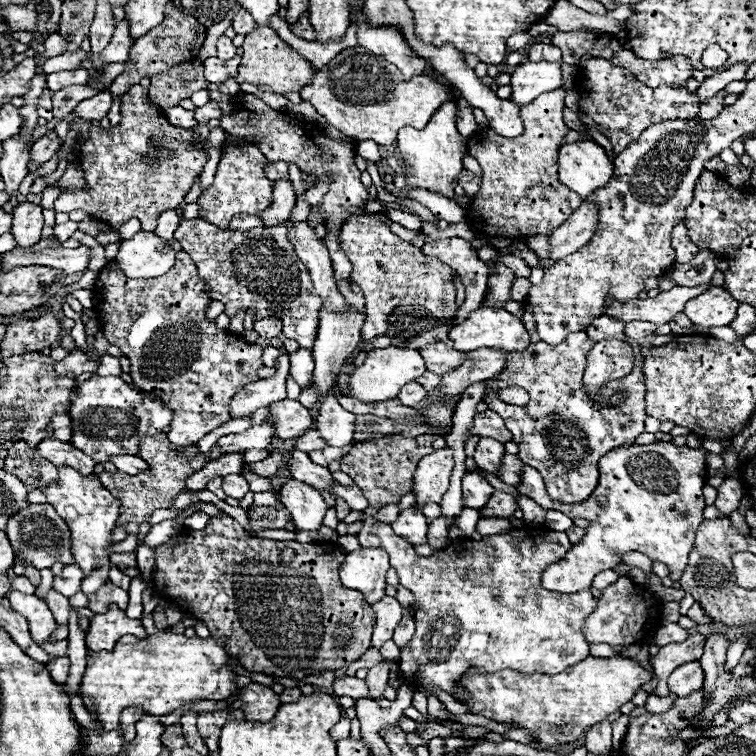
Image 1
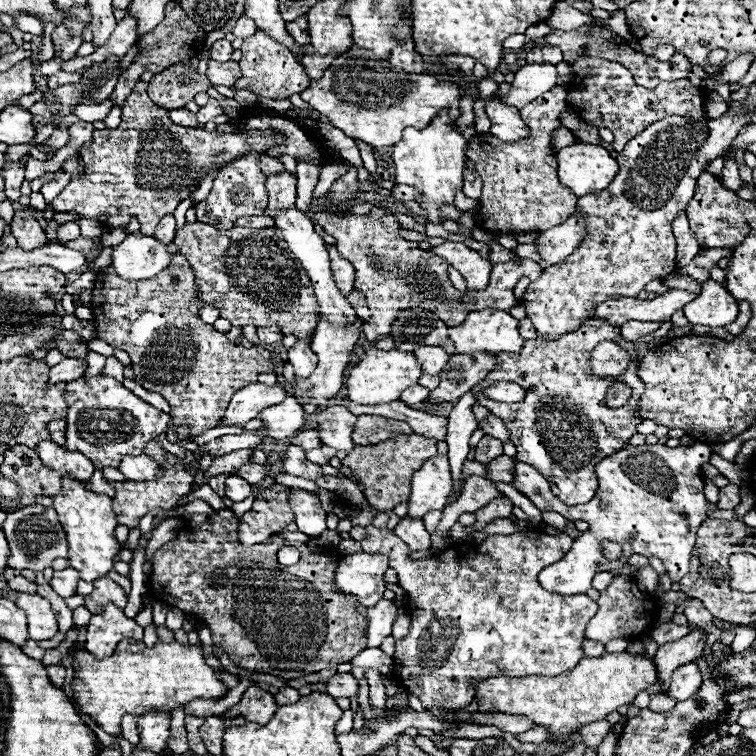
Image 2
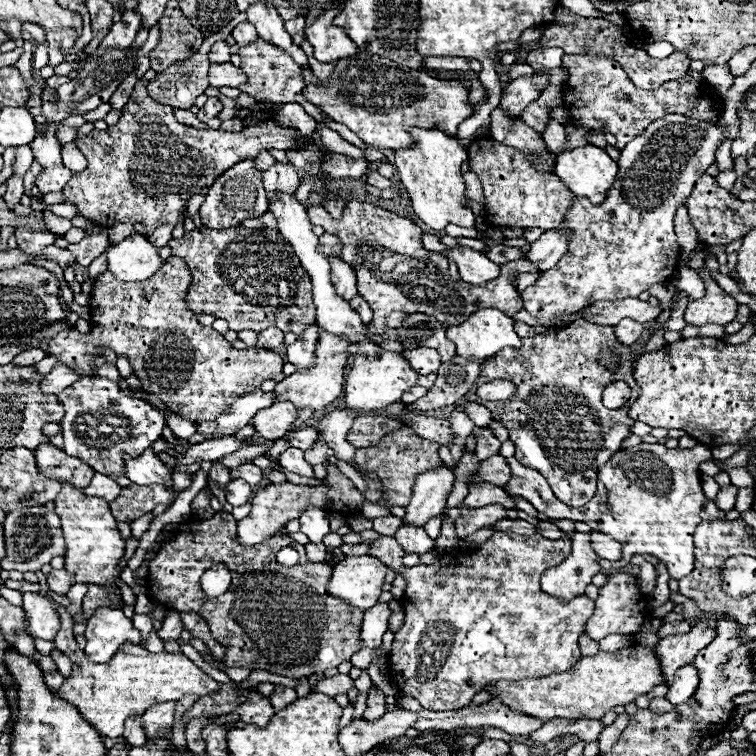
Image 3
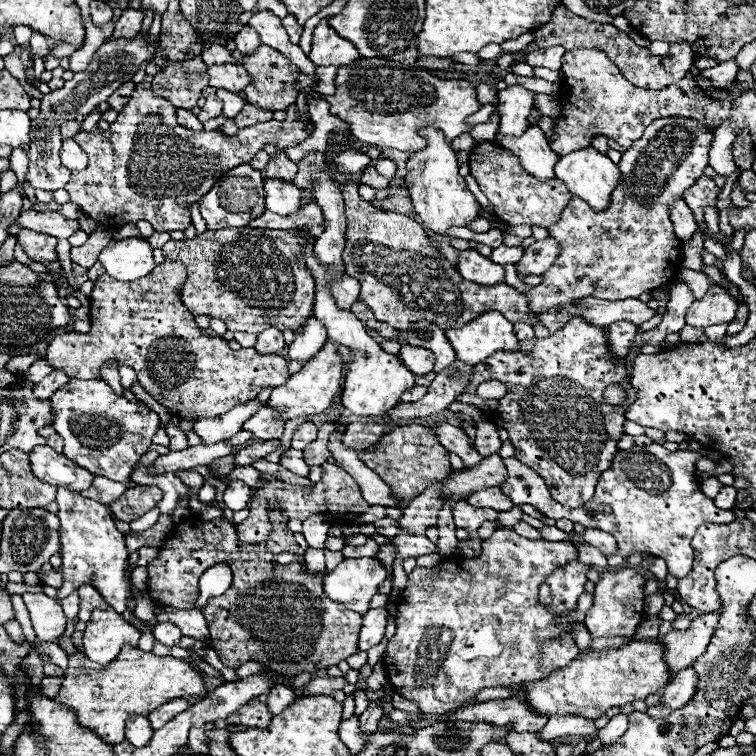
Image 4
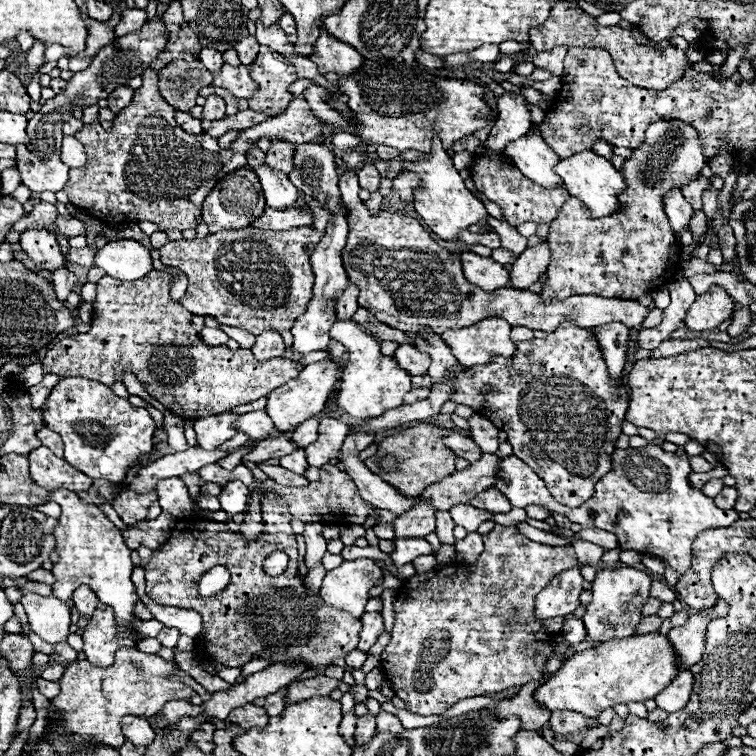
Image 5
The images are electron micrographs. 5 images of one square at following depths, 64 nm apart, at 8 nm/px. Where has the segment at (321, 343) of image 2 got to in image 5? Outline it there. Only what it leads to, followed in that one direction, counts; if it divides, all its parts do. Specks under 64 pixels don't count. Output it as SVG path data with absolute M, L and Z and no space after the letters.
M330 356L322 362L314 362L314 364L308 364L298 378L286 382L284 386L276 388L274 392L270 392L268 396L268 404L266 404L266 414L272 418L274 422L274 428L278 432L290 432L294 430L298 424L302 424L304 420L316 416L322 412L330 392L334 390L334 384L336 384L336 374L338 374L338 366L330 360Z

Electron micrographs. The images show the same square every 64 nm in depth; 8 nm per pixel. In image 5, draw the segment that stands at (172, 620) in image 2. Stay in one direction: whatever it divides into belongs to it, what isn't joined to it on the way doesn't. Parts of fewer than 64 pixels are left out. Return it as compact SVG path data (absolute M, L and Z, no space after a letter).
M164 628L164 630L158 634L158 640L162 642L162 646L166 646L166 648L174 648L178 636L180 636L180 632L178 632L176 628Z

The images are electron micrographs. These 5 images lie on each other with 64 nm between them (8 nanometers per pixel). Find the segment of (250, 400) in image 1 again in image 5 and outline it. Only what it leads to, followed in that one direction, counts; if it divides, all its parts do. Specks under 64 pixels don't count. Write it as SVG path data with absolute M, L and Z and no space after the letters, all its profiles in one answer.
M230 412L208 416L208 418L198 418L194 422L198 448L202 448L202 450L214 450L220 444L224 444L226 440L230 440L236 434L234 428L230 428L230 424L236 418L238 416L236 414L230 414Z

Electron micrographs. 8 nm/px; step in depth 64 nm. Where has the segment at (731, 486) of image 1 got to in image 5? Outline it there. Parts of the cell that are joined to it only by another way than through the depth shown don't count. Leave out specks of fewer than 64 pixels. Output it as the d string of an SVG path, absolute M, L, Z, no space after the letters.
M724 486L724 488L722 488L722 492L714 498L714 502L716 502L716 506L718 506L718 508L728 510L728 508L734 508L736 498L738 498L736 488L728 488L728 486Z

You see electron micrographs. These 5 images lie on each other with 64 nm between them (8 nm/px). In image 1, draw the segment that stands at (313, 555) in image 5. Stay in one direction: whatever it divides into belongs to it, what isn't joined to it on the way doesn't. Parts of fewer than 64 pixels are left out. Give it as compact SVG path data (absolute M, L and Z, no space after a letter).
M290 480L282 486L282 502L292 514L298 530L318 530L328 510L318 490L298 480Z

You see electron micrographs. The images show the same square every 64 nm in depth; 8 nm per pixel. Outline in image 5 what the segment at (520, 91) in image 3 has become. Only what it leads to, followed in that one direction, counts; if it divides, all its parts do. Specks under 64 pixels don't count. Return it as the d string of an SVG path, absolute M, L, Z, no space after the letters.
M520 92L504 94L498 98L498 120L490 130L484 146L496 154L504 154L508 142L522 138L532 126L526 100Z

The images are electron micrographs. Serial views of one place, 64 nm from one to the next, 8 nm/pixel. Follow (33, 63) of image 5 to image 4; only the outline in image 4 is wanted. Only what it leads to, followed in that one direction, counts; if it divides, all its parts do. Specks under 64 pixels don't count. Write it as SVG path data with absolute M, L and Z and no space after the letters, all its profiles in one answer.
M32 34L32 40L30 40L30 60L36 60L36 58L46 58L48 56L48 42L42 34Z

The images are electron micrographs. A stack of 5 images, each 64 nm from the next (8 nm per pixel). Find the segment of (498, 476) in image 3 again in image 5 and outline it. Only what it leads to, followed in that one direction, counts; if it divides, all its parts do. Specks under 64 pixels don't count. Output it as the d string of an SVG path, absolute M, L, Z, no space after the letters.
M484 454L478 462L470 464L464 470L456 470L454 474L430 484L420 494L436 510L450 510L456 504L470 504L480 492L488 490L494 484L494 470L498 470L498 458L492 454Z

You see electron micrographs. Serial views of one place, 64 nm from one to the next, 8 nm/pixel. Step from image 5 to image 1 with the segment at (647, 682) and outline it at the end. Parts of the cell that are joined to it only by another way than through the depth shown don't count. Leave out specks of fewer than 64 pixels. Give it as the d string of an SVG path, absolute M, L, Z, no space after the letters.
M618 654L612 658L588 656L554 676L518 674L512 670L480 674L478 668L472 668L462 678L462 684L470 694L466 706L472 714L480 714L502 724L516 722L530 732L540 732L536 742L556 746L578 740L586 728L604 720L622 704L630 702L642 684L650 682L652 678L652 672L640 666L636 660Z

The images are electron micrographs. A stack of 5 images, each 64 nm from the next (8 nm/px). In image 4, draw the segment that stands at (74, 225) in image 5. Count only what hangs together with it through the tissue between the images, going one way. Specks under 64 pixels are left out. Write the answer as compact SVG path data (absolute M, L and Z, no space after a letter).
M28 210L28 212L22 212L22 216L18 218L18 224L24 228L30 228L30 230L52 234L56 238L70 238L74 232L80 230L78 220L66 218L60 212L38 214L34 210Z

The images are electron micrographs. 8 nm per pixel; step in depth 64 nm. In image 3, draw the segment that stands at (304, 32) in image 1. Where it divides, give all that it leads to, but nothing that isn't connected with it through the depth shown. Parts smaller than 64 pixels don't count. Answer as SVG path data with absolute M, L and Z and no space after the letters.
M296 16L292 20L286 20L284 26L286 26L286 32L292 36L294 44L302 44L302 40L304 40L304 18Z

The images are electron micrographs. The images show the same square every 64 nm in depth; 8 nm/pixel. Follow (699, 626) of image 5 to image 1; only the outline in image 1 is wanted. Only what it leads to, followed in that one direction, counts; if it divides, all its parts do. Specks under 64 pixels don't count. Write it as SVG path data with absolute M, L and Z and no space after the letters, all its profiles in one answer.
M692 634L684 642L674 642L674 644L662 646L660 652L650 658L650 662L654 666L654 678L658 680L658 688L654 690L654 694L658 694L658 696L668 696L670 694L668 692L670 674L686 662L700 660L704 640L706 638L702 634Z

